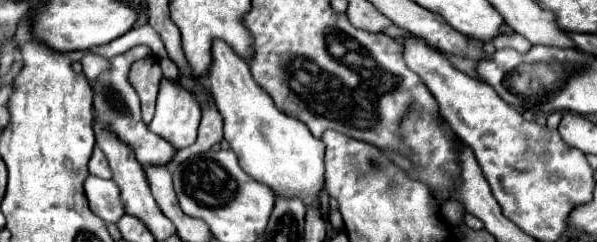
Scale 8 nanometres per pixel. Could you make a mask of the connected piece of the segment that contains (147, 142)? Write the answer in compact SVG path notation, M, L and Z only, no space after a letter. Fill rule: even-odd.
M135 46L133 50L127 50L121 56L115 56L111 60L111 70L105 72L101 76L101 80L97 82L97 88L93 90L93 106L97 108L97 114L101 116L101 120L105 124L109 124L113 128L113 132L117 132L117 138L121 138L125 144L131 146L131 150L135 152L135 158L147 166L147 164L169 164L177 150L173 148L173 144L169 144L167 140L163 140L161 136L153 134L147 124L141 120L141 110L139 110L139 96L135 92L135 88L129 84L129 68L133 62L149 56L151 50L149 46Z

